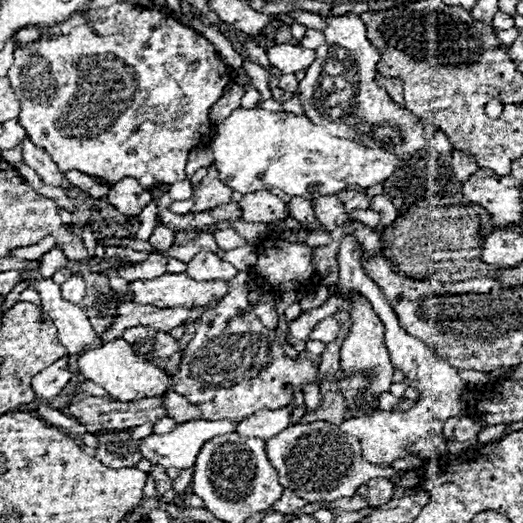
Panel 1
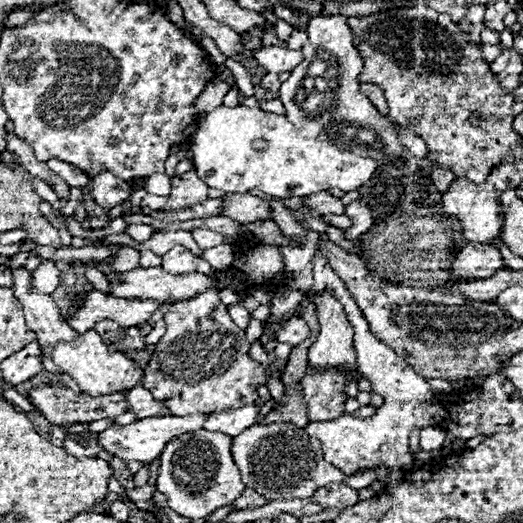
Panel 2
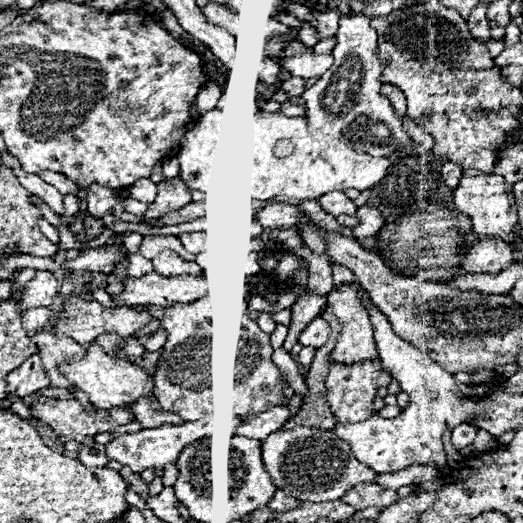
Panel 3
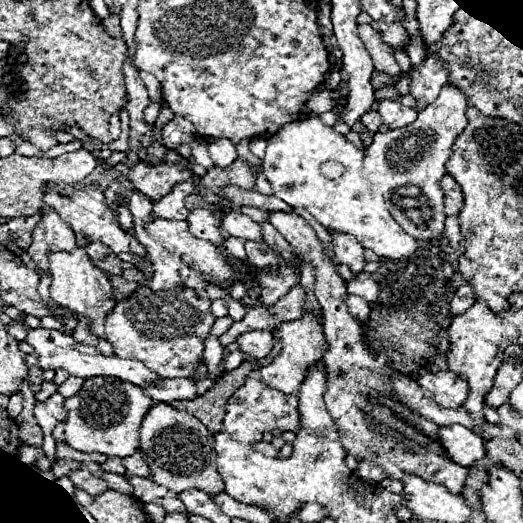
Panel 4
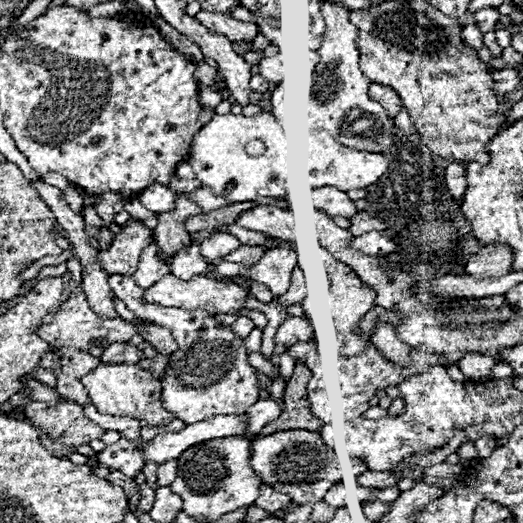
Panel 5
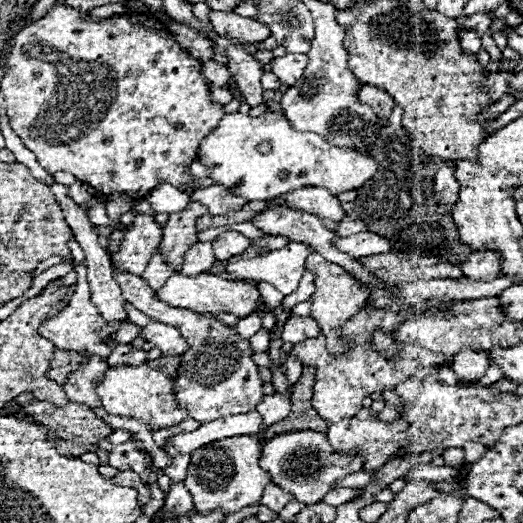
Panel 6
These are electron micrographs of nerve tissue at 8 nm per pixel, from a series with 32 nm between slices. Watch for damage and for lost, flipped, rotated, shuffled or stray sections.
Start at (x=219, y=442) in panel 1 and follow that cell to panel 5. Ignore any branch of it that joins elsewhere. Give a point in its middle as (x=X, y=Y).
(x=214, y=478)

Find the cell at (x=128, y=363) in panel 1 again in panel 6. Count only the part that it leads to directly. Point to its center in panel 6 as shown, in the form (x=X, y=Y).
(x=136, y=391)

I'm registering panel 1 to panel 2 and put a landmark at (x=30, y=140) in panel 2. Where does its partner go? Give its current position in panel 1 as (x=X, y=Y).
(x=49, y=154)

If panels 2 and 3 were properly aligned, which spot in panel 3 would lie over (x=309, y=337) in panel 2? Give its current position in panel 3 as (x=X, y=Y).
(x=333, y=338)

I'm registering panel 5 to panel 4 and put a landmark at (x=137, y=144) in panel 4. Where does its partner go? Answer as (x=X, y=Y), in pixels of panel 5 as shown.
(x=84, y=238)

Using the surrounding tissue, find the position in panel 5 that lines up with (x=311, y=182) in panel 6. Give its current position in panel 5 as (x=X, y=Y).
(x=321, y=181)

